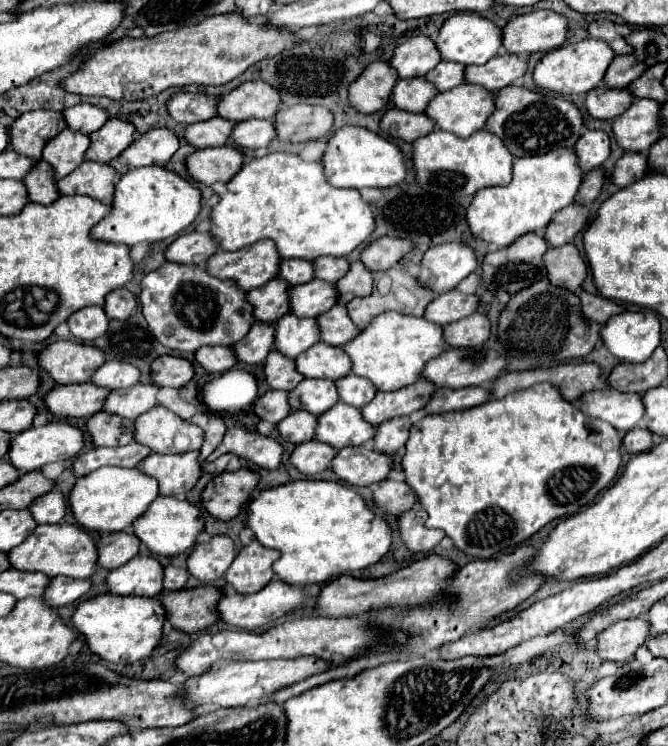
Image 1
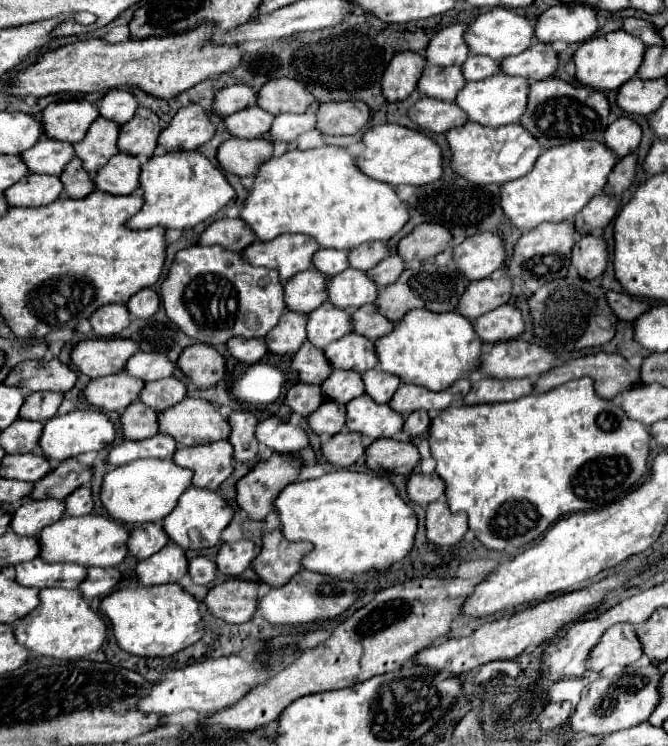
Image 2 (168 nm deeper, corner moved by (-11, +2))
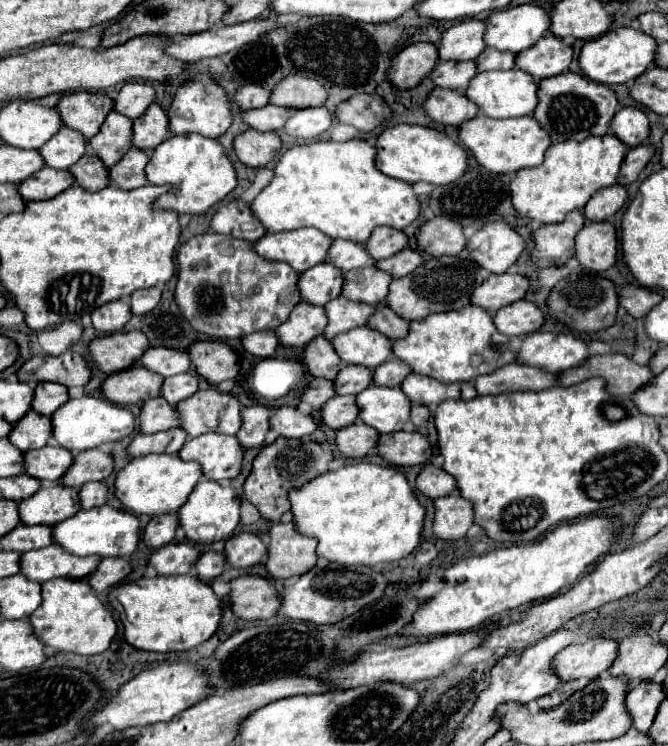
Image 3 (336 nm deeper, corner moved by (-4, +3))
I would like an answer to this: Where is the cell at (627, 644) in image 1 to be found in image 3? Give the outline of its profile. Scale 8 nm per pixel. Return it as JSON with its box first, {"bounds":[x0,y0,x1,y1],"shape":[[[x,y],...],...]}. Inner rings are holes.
{"bounds":[556,638,618,682],"shape":[[[588,638],[584,644],[574,644],[564,648],[556,660],[556,674],[568,682],[580,676],[596,678],[600,672],[612,666],[612,658],[616,658],[618,642],[612,638]]]}

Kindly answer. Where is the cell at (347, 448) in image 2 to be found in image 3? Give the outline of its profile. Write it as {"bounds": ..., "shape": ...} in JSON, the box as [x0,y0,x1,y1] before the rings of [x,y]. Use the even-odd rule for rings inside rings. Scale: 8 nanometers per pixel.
{"bounds":[336,422,378,458],"shape":[[[362,422],[340,428],[336,432],[336,446],[338,446],[340,454],[346,458],[366,456],[368,450],[372,450],[376,446],[376,440],[378,440],[376,430],[362,424]]]}

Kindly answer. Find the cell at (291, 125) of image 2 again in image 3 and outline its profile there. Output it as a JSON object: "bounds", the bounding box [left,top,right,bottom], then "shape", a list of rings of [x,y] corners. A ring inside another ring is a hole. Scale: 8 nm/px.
{"bounds":[284,108,334,140],"shape":[[[302,108],[292,110],[288,122],[284,124],[284,132],[292,138],[312,140],[320,136],[334,124],[334,116],[326,108]]]}

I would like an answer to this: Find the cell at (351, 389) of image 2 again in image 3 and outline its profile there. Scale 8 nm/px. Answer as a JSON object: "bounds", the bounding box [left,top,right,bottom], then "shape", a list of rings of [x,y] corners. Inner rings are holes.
{"bounds":[334,366,372,396],"shape":[[[344,366],[340,368],[340,374],[336,374],[334,378],[336,394],[352,394],[352,396],[366,390],[370,382],[372,374],[366,366]]]}

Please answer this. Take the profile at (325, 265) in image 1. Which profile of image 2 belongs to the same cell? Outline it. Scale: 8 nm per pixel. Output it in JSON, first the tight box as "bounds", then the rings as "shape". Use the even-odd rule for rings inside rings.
{"bounds":[349,241,389,271],"shape":[[[387,241],[363,243],[363,247],[359,247],[359,249],[355,249],[355,251],[349,253],[351,267],[361,269],[361,271],[369,271],[369,269],[373,269],[387,253],[389,253]]]}

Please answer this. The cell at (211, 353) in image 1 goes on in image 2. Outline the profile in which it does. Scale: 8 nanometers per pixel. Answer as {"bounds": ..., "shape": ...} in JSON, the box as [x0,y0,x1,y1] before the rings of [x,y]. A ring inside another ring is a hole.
{"bounds":[229,337,267,365],"shape":[[[235,337],[229,339],[229,351],[231,355],[247,365],[253,365],[257,361],[261,361],[267,355],[267,343],[265,339],[243,339],[243,337]]]}

